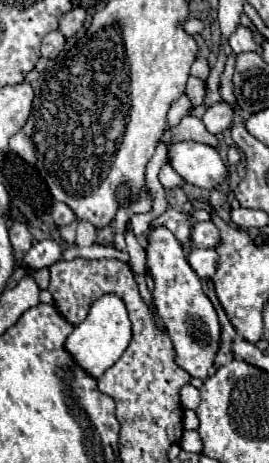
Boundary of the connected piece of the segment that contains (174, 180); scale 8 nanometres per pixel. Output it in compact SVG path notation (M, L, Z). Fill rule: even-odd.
M166 163L166 165L162 167L162 171L160 171L158 177L160 177L160 183L162 183L164 189L174 189L174 187L184 185L184 179L174 171L170 163Z

